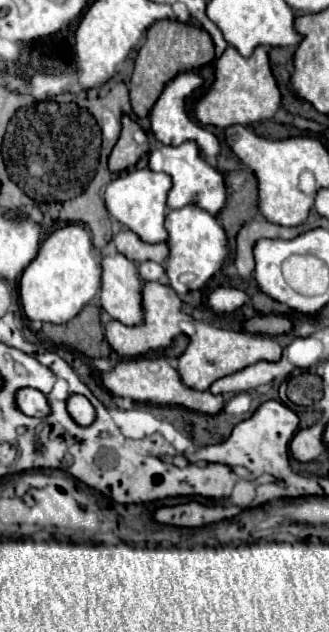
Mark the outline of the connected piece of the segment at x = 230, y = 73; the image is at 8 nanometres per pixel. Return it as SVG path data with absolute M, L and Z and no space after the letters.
M228 46L224 54L216 58L214 76L214 84L204 96L200 96L200 100L194 106L194 116L202 124L212 124L218 128L228 128L234 124L252 124L274 116L280 108L280 92L270 72L268 54L262 46L258 46L248 58L240 56L238 50Z

